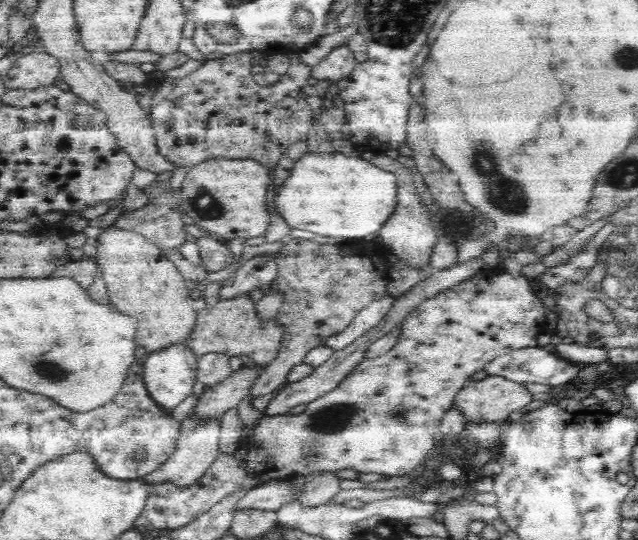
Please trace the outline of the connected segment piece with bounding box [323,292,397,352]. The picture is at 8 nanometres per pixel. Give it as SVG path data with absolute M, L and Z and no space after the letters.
M387 292L382 296L369 302L357 318L354 318L347 327L339 333L331 334L326 337L323 345L326 348L339 351L345 346L351 345L359 336L362 336L366 331L370 330L373 326L376 326L384 316L387 316L394 308L397 297L388 294Z

